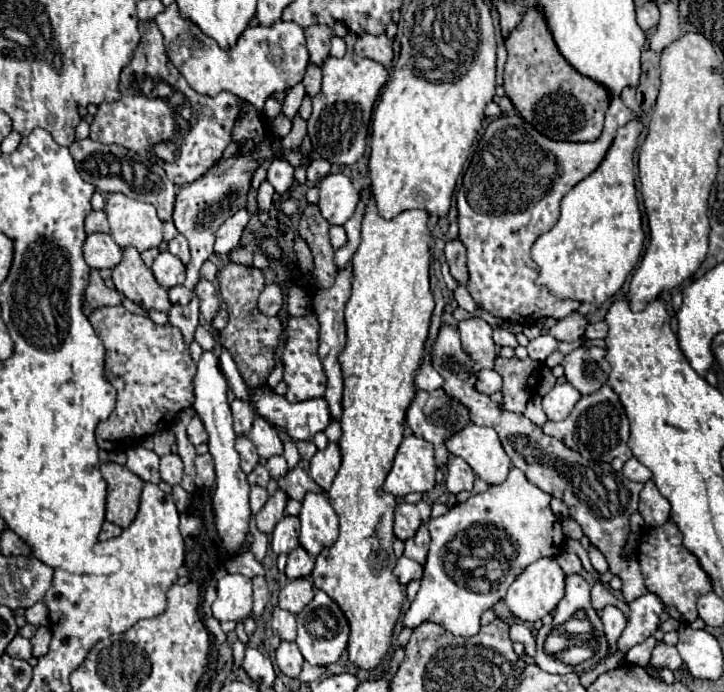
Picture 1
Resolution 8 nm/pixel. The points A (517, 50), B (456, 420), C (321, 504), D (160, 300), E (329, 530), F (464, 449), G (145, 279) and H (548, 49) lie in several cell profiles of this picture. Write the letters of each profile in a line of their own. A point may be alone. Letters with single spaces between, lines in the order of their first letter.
A H
B
C E
D G
F

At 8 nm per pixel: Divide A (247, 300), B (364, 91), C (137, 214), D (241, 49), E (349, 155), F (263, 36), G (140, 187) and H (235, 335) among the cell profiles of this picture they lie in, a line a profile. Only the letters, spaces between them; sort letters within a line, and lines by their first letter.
A H
B E
C
D F
G

